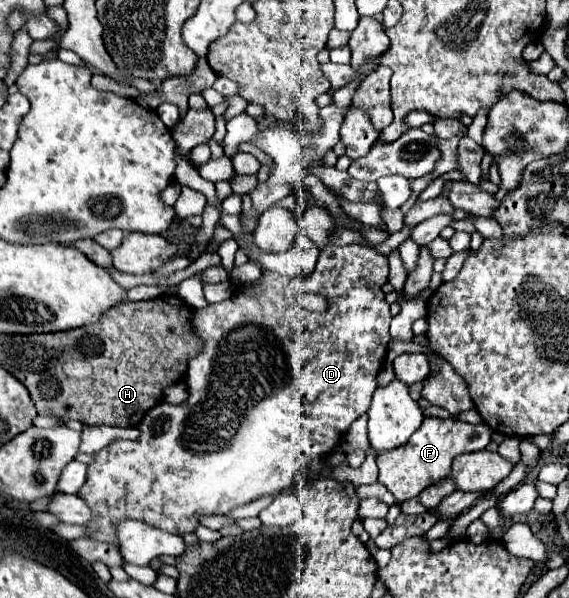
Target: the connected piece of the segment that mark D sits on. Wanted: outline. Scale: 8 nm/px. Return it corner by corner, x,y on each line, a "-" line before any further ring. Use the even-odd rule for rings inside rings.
347,244
347,246
325,246
321,250
321,256
317,260
315,270
305,276
305,278
289,278
271,270
263,270
261,278
259,278
259,290
257,292
243,292
243,290
235,290
231,298
219,302
219,304
209,304
205,308
197,308
193,310
193,318
191,318
191,328
193,332
201,338
203,342
203,350
189,360
189,370
185,382
189,388
189,398
181,404
167,404
161,402
159,406
151,408
143,422
139,424
141,430
141,438
135,442
125,442
125,440
115,440
111,444
107,444
95,462
89,464
89,476
87,482
83,484
83,488
79,490
79,496
83,500
89,500
89,504
93,504
93,510
97,512
97,520
93,520
93,524
89,524
87,528
93,532
91,538
101,540
101,542
111,542
117,544
117,540
113,540
113,520
123,520
123,518
133,518
133,520
145,520
147,524
171,524
171,526
157,526
163,528
167,532
173,534
185,534
185,532
193,532
199,526
199,516
201,514
227,514
231,508
241,506
245,502
251,502
259,496
265,494
279,494
281,490
285,490
287,486
293,484
293,478
297,476
297,472
307,472
309,464
317,458
325,460
345,438
349,426
369,410
371,404
371,396
377,388
375,376
385,360
385,352
387,352
387,342
389,342
389,322
391,322
391,312
389,312
389,304
385,300
385,294
381,290
381,286
387,282
389,276
389,264
387,264
387,256
379,254
373,246
363,246
363,244
-
303,292
313,292
319,294
327,300
327,310
325,312
309,312
305,308
301,308
301,304
297,302
297,296

